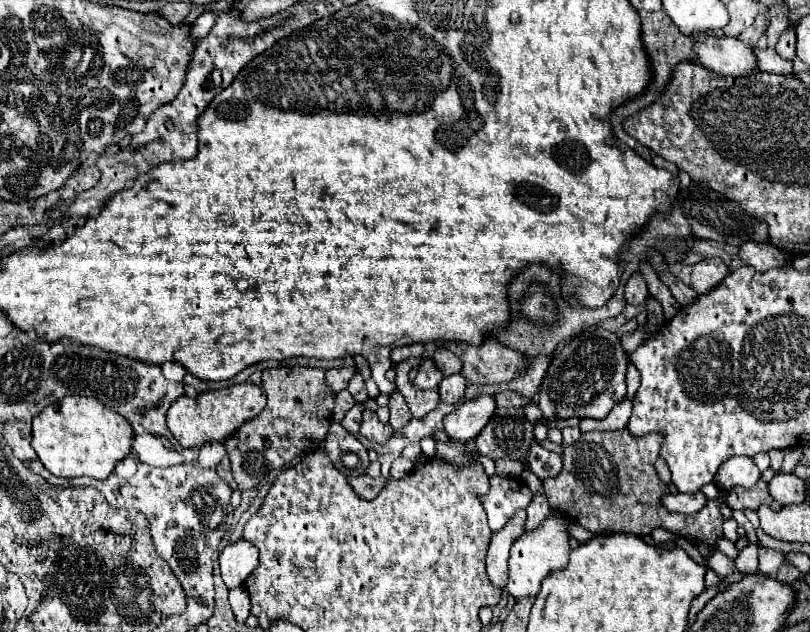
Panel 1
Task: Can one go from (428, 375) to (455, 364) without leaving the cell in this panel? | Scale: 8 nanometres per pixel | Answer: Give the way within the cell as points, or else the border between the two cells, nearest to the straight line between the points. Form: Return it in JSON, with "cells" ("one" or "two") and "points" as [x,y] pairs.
{"cells":"two","points":[[431,358],[432,360],[434,360],[436,366],[442,371],[443,375],[445,376]]}

